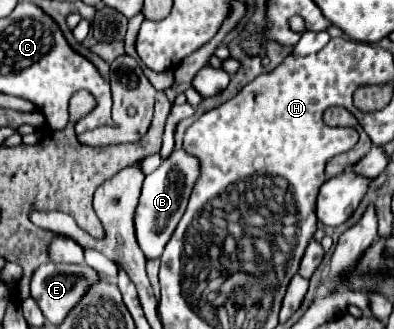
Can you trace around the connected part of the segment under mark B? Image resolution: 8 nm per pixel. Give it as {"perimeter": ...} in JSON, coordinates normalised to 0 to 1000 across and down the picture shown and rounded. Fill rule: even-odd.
{"perimeter":[[[452,453],[421,489],[411,489],[411,502],[391,526],[381,526],[365,544],[355,611],[340,641],[340,708],[350,726],[350,751],[360,757],[371,787],[401,787],[411,775],[416,745],[426,739],[431,714],[442,708],[452,672],[467,653],[472,593],[482,593],[497,538],[503,538],[503,489],[472,471],[472,459]]]}

